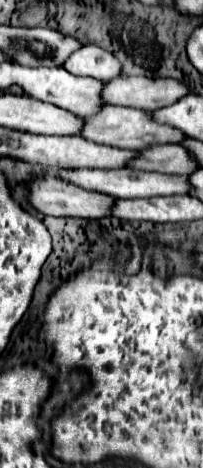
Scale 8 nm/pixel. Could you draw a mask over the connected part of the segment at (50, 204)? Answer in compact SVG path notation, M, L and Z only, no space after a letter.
M43 177L29 185L31 205L53 217L83 217L99 219L111 215L111 203L115 197L81 189L79 185L67 183L65 179Z

